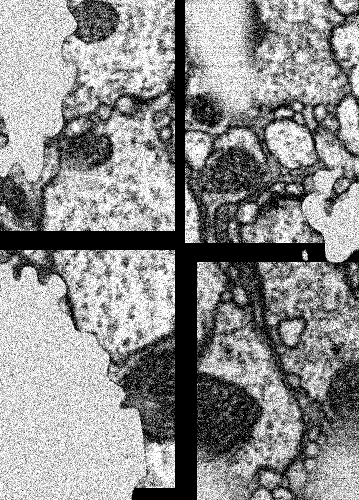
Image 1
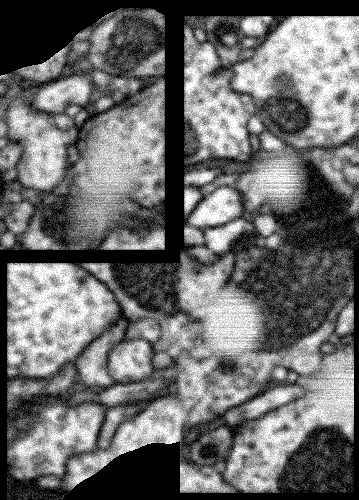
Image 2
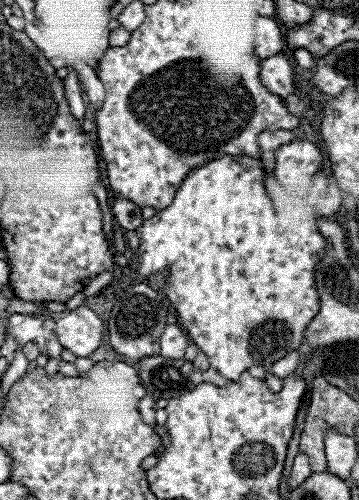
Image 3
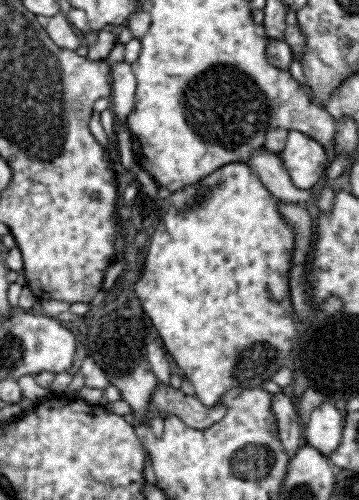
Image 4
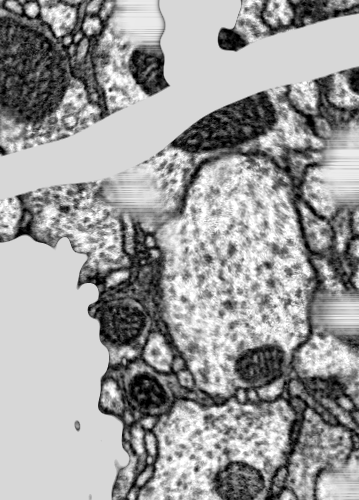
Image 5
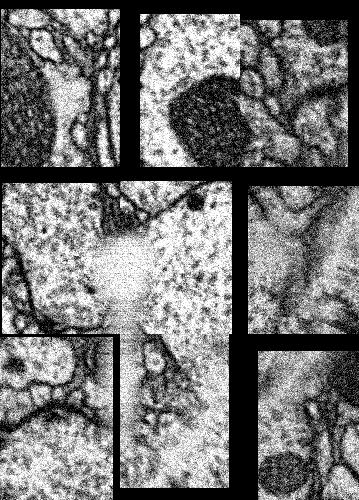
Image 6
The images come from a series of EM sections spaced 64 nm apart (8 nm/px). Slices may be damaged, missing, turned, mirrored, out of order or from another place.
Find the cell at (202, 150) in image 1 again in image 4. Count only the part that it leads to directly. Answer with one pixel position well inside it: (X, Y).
(159, 362)

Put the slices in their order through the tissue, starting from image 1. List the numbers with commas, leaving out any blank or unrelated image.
1, 5, 3, 2, 6, 4

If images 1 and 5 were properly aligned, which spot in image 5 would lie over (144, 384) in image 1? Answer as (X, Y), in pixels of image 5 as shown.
(234, 120)

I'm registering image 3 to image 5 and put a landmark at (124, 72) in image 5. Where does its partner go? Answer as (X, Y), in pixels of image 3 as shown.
(116, 108)

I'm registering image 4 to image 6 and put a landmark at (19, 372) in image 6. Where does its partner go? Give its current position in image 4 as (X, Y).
(20, 356)

